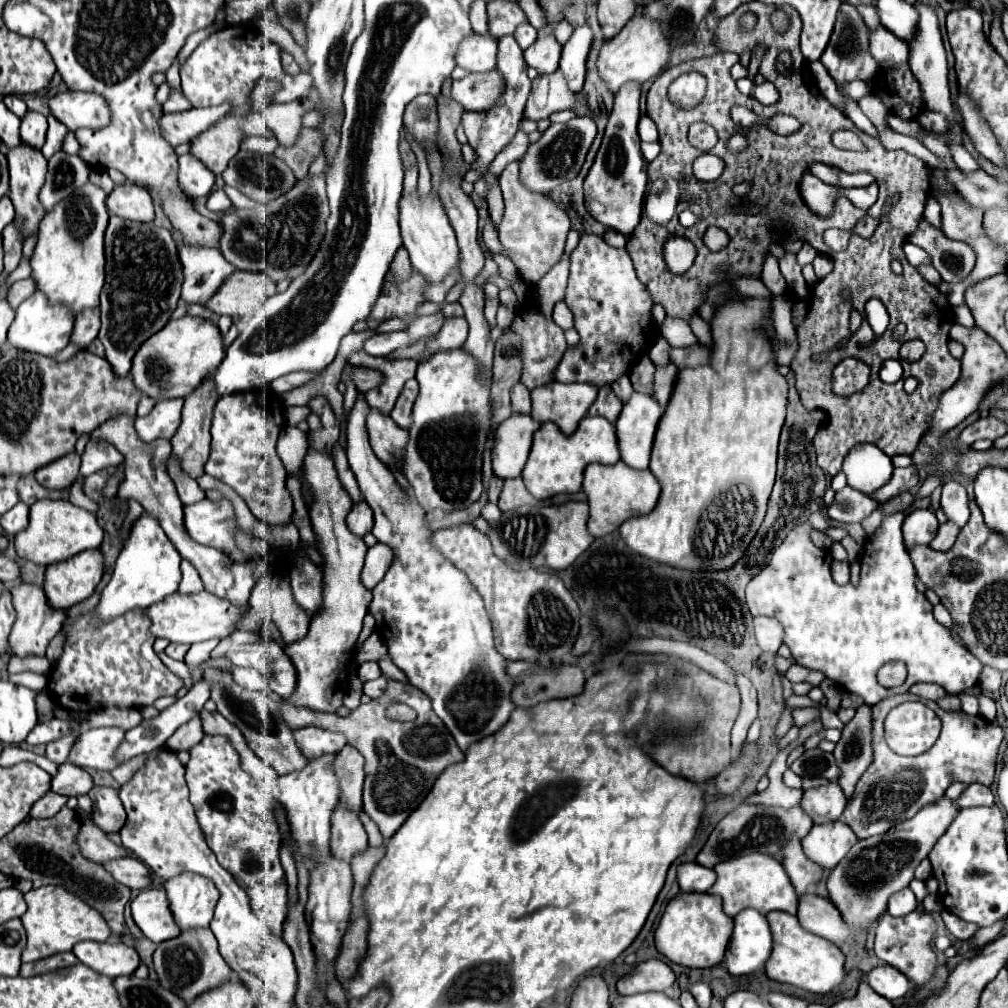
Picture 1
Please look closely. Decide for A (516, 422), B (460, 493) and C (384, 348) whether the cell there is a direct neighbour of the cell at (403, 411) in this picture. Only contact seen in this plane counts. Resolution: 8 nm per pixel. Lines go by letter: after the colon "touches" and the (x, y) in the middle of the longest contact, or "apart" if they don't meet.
A: apart
B: touches (414, 402)
C: apart

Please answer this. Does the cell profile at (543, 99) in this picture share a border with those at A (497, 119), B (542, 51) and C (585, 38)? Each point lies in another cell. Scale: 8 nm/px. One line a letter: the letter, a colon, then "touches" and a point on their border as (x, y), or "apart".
A: touches (525, 99)
B: touches (548, 74)
C: touches (566, 82)

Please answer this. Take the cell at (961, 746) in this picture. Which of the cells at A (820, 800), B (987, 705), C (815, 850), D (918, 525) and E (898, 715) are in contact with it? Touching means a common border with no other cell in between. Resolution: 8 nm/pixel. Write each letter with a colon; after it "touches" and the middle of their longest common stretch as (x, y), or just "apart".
A: touches (844, 809)
B: touches (986, 718)
C: touches (850, 828)
D: apart
E: touches (916, 754)

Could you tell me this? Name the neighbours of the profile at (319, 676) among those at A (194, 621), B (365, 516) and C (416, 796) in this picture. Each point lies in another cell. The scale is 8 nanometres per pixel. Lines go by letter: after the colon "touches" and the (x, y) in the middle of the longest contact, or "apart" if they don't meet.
A: apart
B: touches (348, 526)
C: touches (309, 707)

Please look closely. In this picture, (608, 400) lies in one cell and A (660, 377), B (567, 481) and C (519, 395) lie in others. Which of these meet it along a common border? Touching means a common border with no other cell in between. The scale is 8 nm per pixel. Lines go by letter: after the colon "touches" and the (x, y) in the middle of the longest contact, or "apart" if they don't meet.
A: apart
B: touches (602, 416)
C: apart

